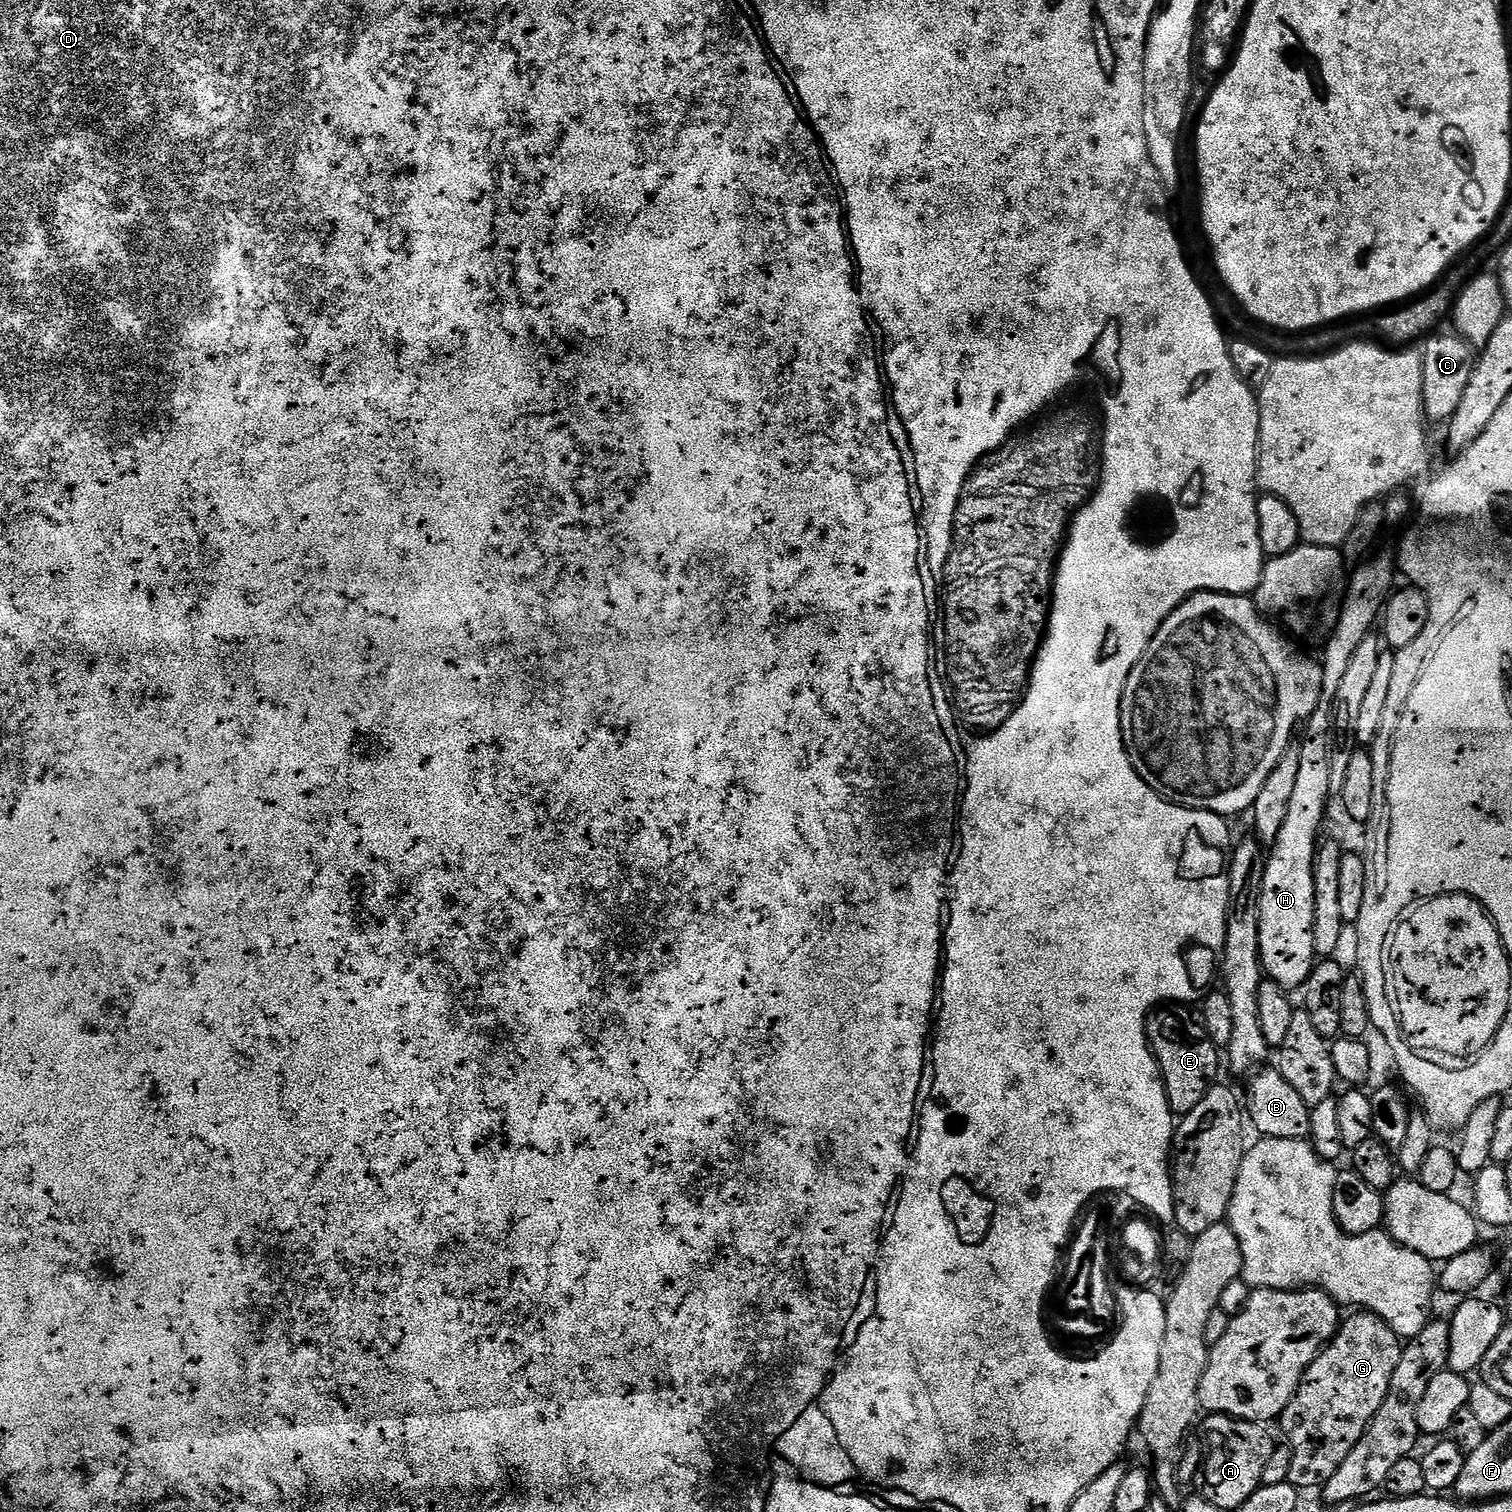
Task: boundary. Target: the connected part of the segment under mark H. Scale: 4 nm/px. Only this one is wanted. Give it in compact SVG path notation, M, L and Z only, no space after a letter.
M1380 556L1377 560L1371 560L1364 562L1369 564L1361 563L1361 568L1353 576L1351 573L1347 577L1336 626L1327 637L1328 645L1324 648L1323 699L1306 722L1306 729L1308 728L1312 737L1305 744L1299 745L1300 765L1298 782L1294 785L1294 798L1290 798L1286 822L1282 822L1282 830L1278 830L1278 838L1270 845L1264 862L1260 895L1260 963L1264 966L1267 979L1278 982L1286 990L1303 989L1312 968L1318 962L1314 950L1314 862L1318 841L1321 839L1320 823L1323 822L1324 811L1328 808L1328 792L1333 791L1329 740L1332 736L1331 700L1334 694L1338 694L1338 686L1350 667L1354 652L1358 650L1358 646L1362 646L1365 638L1373 635L1372 627L1375 624L1377 627L1384 605L1388 603L1397 583L1390 557Z

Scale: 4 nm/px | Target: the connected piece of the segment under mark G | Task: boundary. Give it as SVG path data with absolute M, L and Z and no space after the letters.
M1356 1310L1352 1317L1345 1319L1336 1329L1331 1340L1310 1362L1310 1366L1302 1374L1302 1382L1286 1410L1280 1415L1278 1427L1284 1431L1283 1439L1292 1449L1290 1474L1287 1483L1293 1484L1297 1490L1304 1488L1323 1489L1326 1481L1334 1478L1338 1466L1346 1462L1346 1454L1358 1446L1358 1438L1366 1430L1368 1423L1378 1414L1378 1406L1386 1398L1386 1390L1390 1390L1390 1378L1394 1378L1394 1369L1398 1367L1398 1358L1402 1341L1390 1330L1390 1326L1382 1318L1372 1312Z

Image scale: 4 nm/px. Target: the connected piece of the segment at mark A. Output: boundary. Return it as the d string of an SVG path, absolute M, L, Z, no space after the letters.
M1215 1414L1205 1415L1203 1420L1202 1440L1206 1445L1206 1455L1202 1469L1202 1494L1222 1510L1239 1510L1242 1502L1246 1502L1246 1498L1250 1498L1250 1494L1254 1494L1262 1484L1262 1470L1266 1470L1274 1440L1268 1437L1264 1429L1267 1427L1254 1420L1235 1420L1232 1416Z

